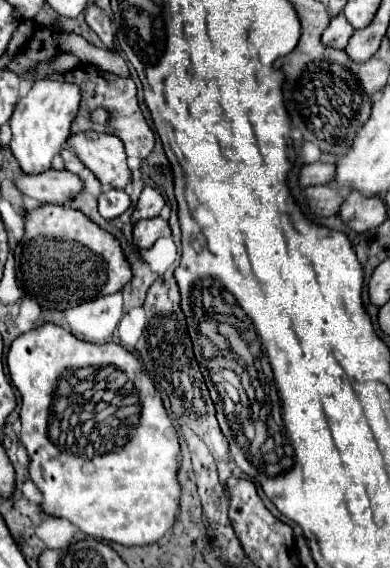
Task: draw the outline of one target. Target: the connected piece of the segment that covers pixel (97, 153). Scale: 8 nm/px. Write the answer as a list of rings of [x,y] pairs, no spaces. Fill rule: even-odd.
[[[88,130],[72,134],[66,144],[104,186],[124,188],[130,182],[124,144],[118,136]]]

